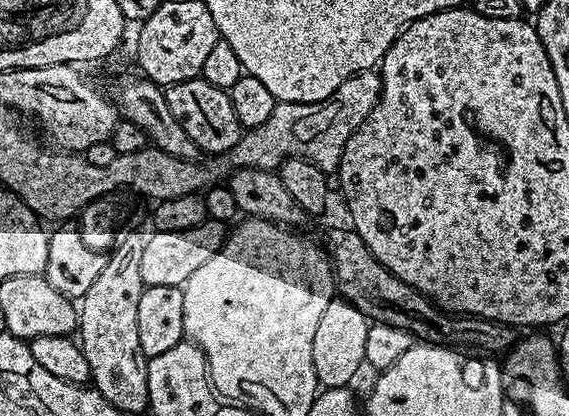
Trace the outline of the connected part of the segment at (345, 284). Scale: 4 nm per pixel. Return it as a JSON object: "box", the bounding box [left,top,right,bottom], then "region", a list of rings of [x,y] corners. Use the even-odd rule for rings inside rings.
{"box":[325,229,517,353],"region":[[[354,229],[335,231],[325,242],[325,250],[331,261],[331,270],[335,272],[335,285],[338,294],[351,302],[371,323],[393,325],[397,329],[405,329],[416,340],[425,343],[454,344],[455,335],[460,335],[471,347],[480,347],[480,352],[506,353],[517,342],[516,328],[507,323],[498,323],[492,319],[476,319],[474,317],[456,317],[448,313],[417,289],[405,285],[361,241]]]}

